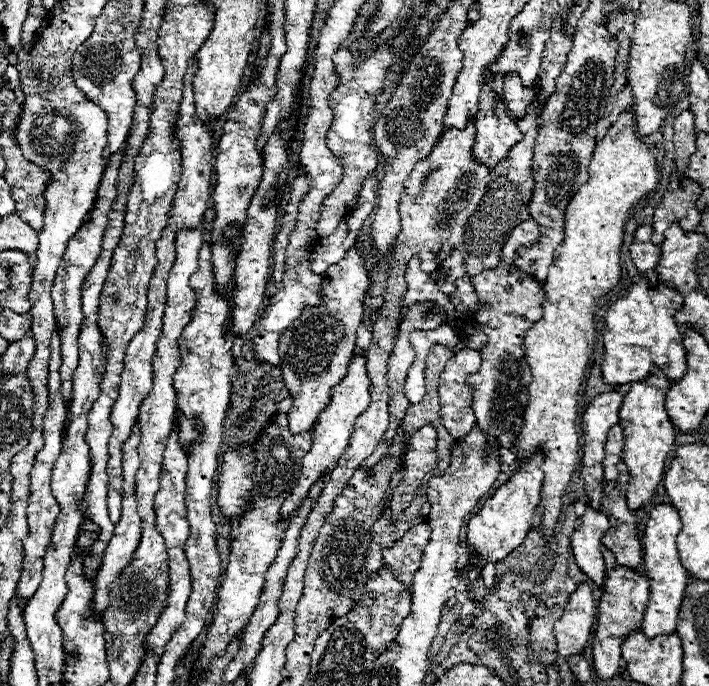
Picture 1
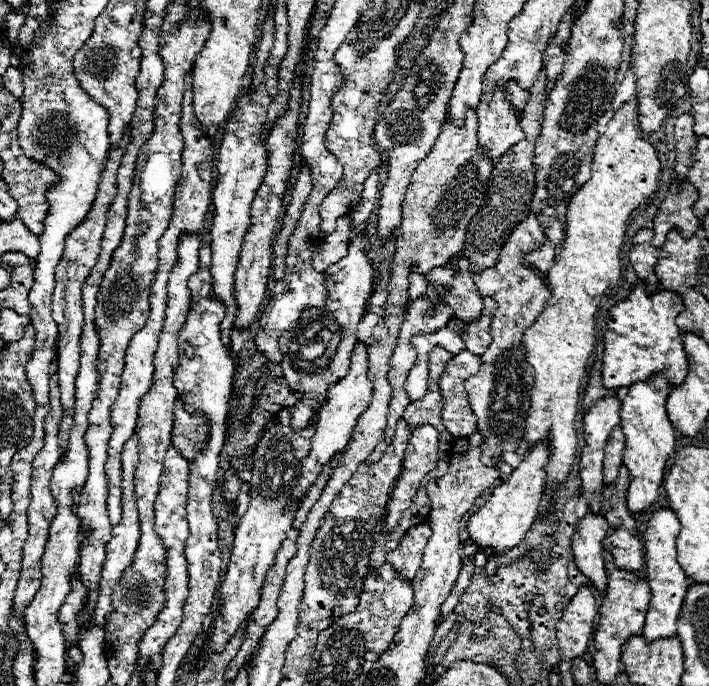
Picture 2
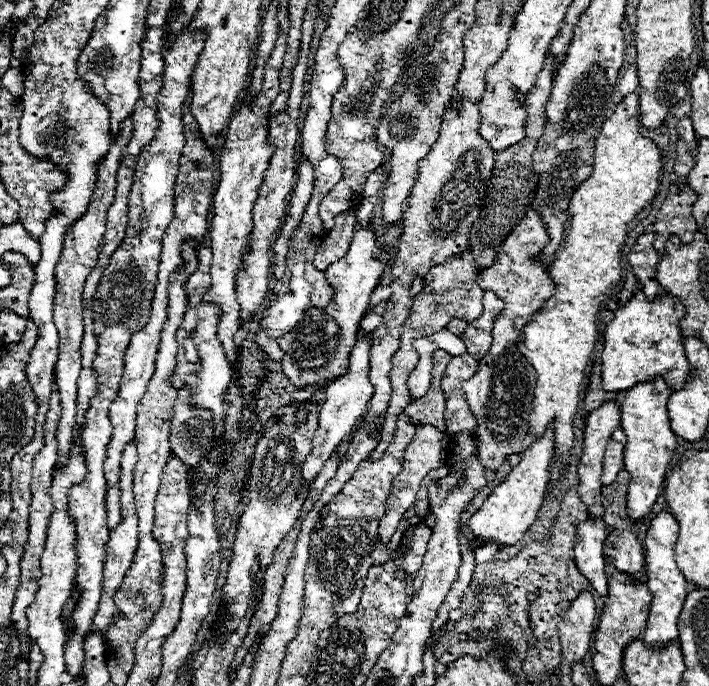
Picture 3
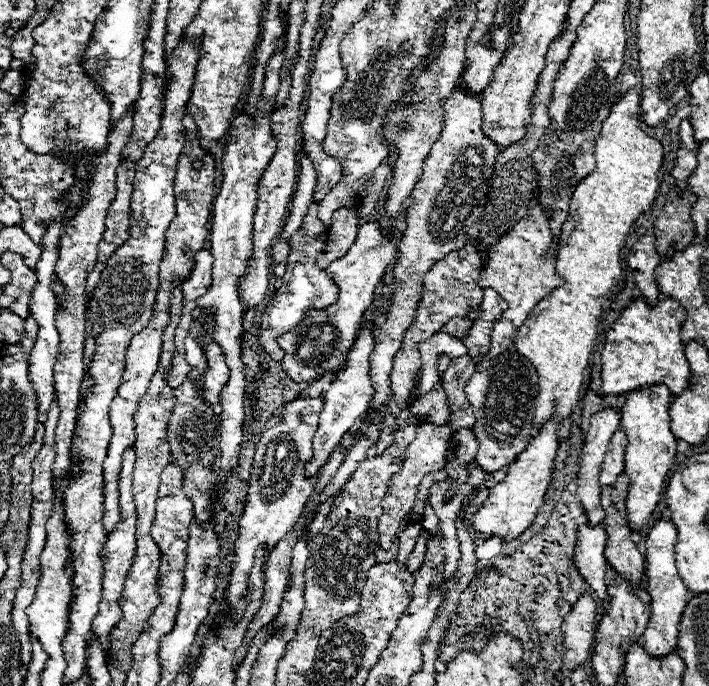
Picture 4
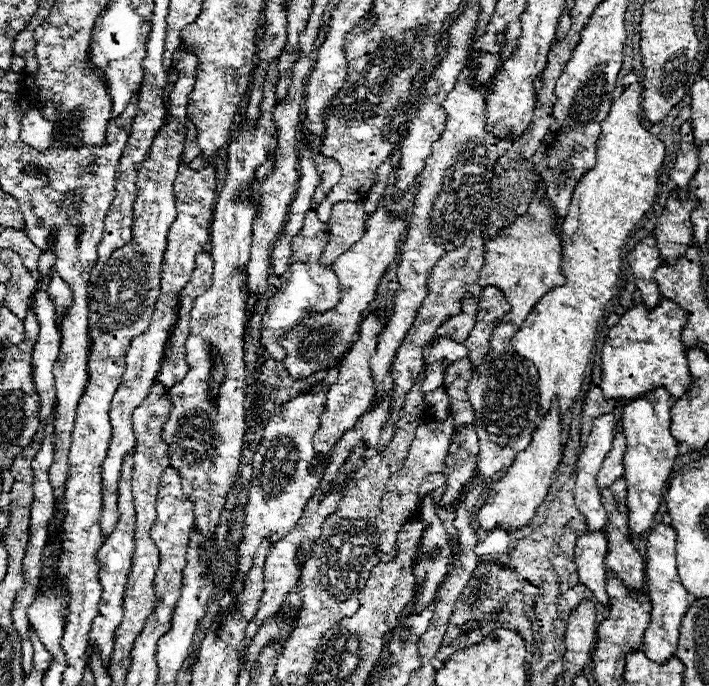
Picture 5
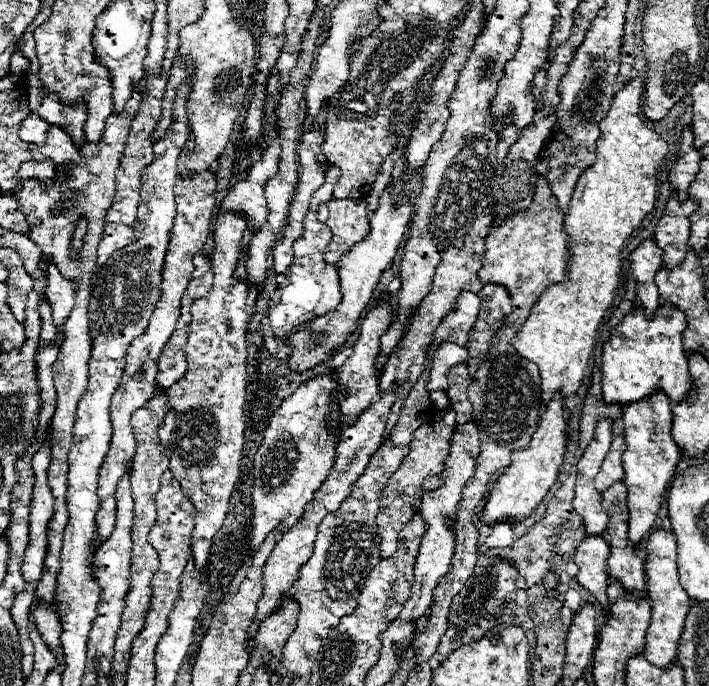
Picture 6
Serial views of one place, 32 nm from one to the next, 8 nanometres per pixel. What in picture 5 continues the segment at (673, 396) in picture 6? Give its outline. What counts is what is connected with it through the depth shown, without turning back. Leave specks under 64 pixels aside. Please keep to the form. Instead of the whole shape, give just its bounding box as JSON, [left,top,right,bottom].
[602,300,692,400]

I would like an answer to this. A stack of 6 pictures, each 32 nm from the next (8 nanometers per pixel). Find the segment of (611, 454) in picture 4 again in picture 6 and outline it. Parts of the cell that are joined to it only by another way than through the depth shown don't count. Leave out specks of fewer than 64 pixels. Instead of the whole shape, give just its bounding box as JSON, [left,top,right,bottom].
[596,436,626,492]

